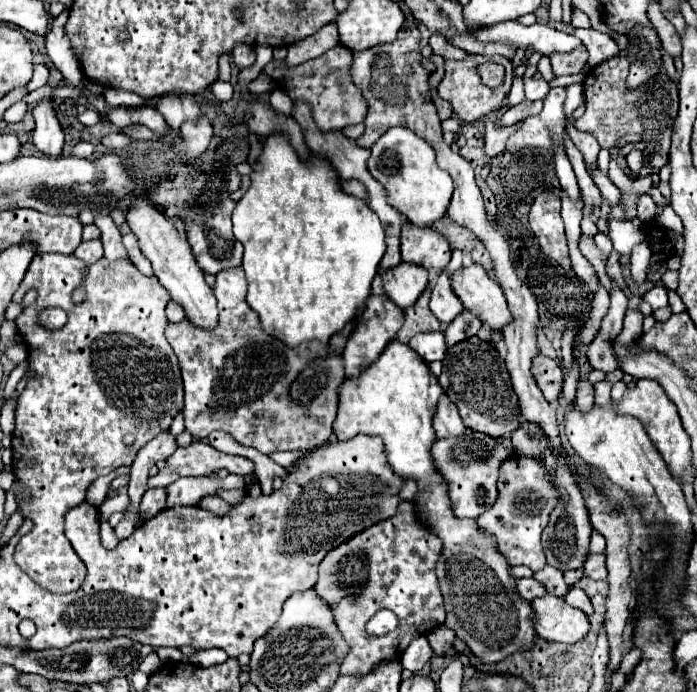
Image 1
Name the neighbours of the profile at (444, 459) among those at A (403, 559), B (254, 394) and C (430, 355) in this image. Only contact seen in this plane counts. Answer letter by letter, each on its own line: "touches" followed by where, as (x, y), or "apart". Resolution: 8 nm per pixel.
A: apart
B: apart
C: apart

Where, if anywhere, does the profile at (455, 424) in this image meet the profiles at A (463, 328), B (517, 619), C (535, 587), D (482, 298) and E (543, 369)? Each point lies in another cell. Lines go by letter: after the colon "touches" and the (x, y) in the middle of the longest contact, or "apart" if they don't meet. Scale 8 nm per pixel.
A: apart
B: touches (433, 416)
C: apart
D: apart
E: apart

